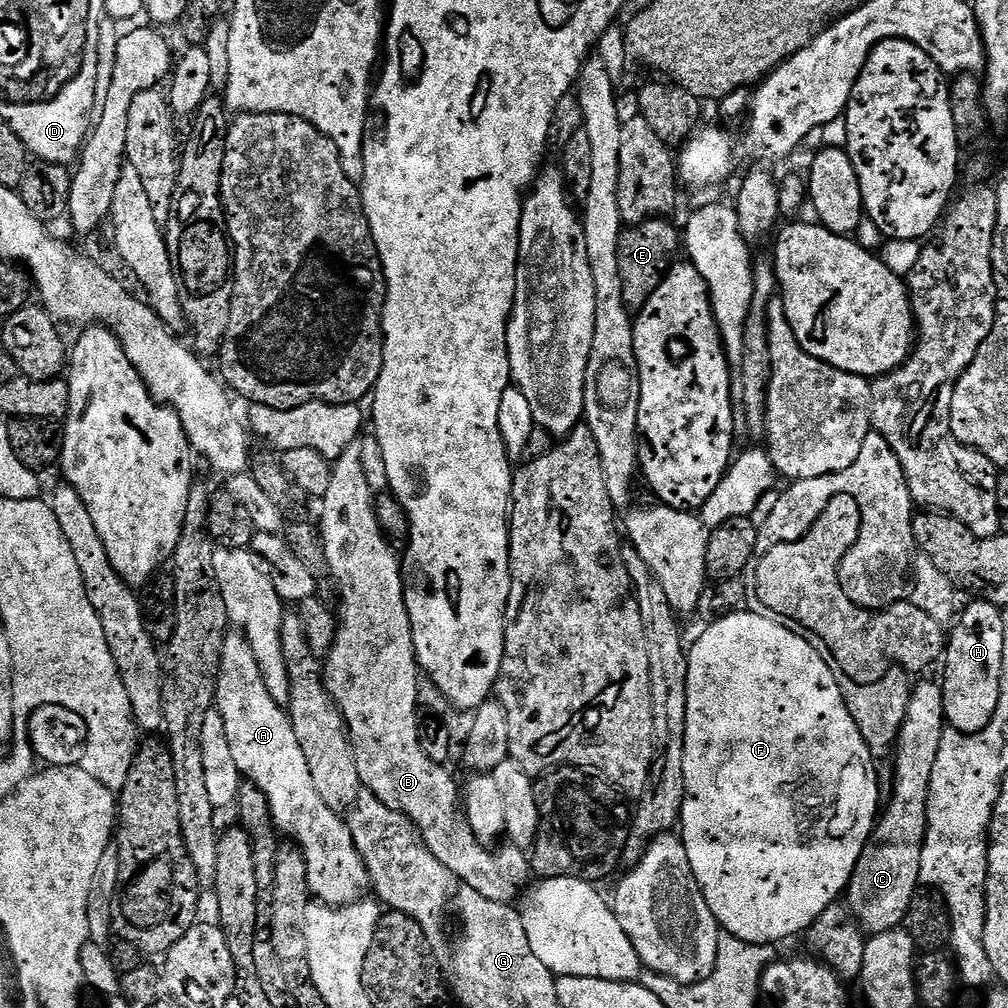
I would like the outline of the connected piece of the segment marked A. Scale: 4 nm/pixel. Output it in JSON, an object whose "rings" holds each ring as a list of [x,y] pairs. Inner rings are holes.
{"rings":[[[228,634],[216,669],[215,711],[222,714],[230,755],[247,783],[258,786],[270,802],[272,817],[281,833],[292,832],[291,839],[305,858],[308,891],[319,903],[329,906],[355,904],[369,891],[370,879],[366,866],[354,847],[354,838],[347,819],[322,802],[306,766],[306,754],[298,746],[292,720],[287,711],[266,690],[262,670],[254,662],[254,650],[242,634]]]}

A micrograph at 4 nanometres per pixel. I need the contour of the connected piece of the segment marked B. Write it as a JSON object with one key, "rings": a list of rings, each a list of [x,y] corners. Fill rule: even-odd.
{"rings":[[[359,443],[346,446],[344,453],[334,461],[330,486],[321,504],[324,505],[320,508],[318,519],[320,540],[324,544],[331,579],[340,583],[336,637],[322,664],[324,688],[332,695],[348,723],[348,737],[356,752],[360,783],[379,800],[386,802],[390,810],[398,810],[414,822],[416,829],[424,836],[424,845],[434,854],[434,858],[438,858],[438,862],[442,862],[442,866],[446,866],[446,870],[456,875],[463,887],[472,888],[482,894],[482,898],[490,898],[490,902],[512,904],[519,901],[530,884],[529,857],[515,846],[493,850],[480,844],[462,815],[462,792],[460,788],[456,789],[455,778],[447,772],[449,769],[445,765],[435,764],[426,758],[422,750],[421,713],[416,712],[422,673],[416,662],[410,614],[404,601],[402,560],[399,555],[396,557],[392,549],[395,547],[378,526],[374,493],[370,482],[366,482],[364,450]]]}

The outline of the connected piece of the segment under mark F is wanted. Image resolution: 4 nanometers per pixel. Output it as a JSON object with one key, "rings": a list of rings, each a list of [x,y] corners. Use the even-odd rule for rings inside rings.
{"rings":[[[755,611],[730,614],[726,618],[715,620],[703,629],[705,632],[693,644],[691,641],[688,648],[686,754],[684,755],[686,790],[679,827],[684,828],[682,839],[686,846],[686,854],[690,854],[690,866],[694,870],[694,878],[706,898],[706,906],[710,906],[721,929],[729,932],[734,938],[742,938],[742,942],[776,946],[779,945],[779,940],[788,940],[799,932],[800,935],[807,933],[808,927],[831,904],[837,903],[845,895],[848,885],[852,882],[854,870],[858,866],[858,858],[870,843],[872,832],[876,829],[877,819],[882,812],[882,796],[880,800],[880,776],[876,773],[877,757],[870,754],[858,730],[844,701],[841,681],[833,665],[826,659],[825,653],[807,635],[793,630],[787,623],[771,615]]]}

